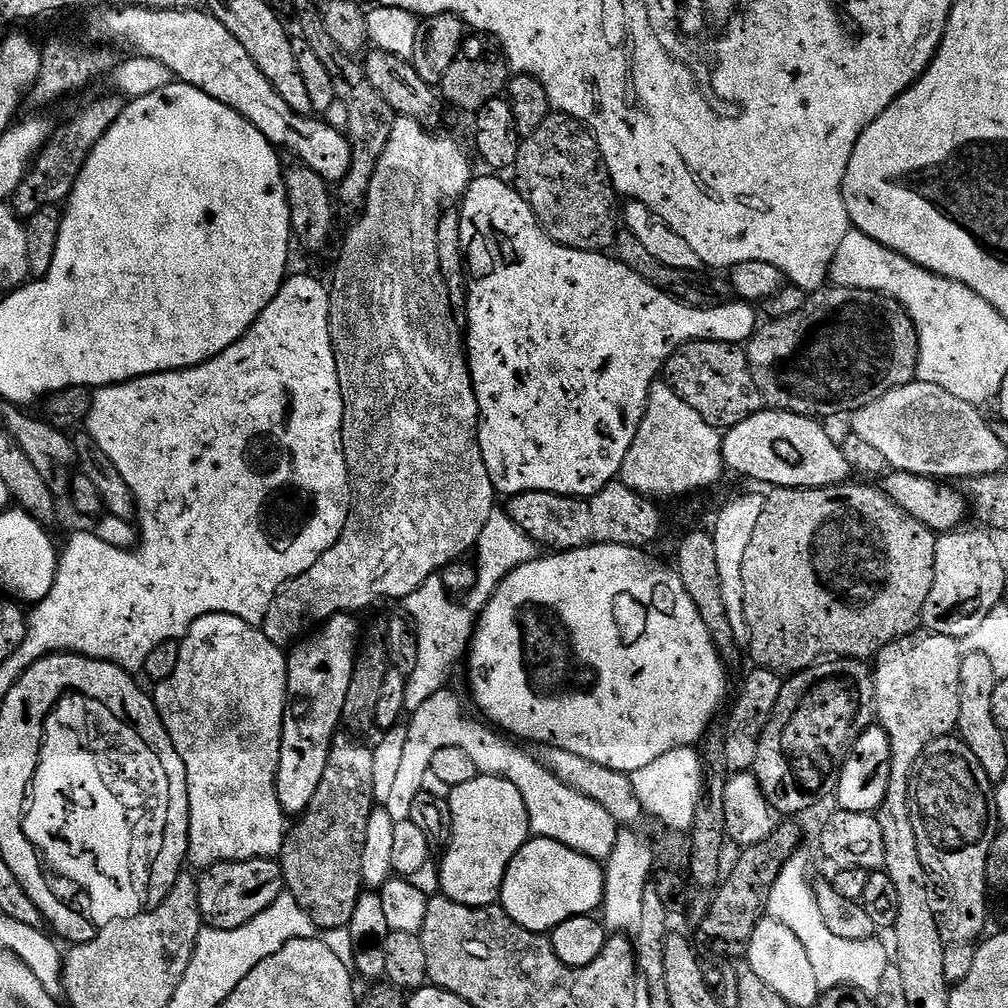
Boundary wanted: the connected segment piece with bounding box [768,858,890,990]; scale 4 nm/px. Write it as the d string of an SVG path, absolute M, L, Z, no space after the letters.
M800 858L789 861L777 881L774 882L770 894L768 912L771 919L781 920L794 934L798 934L798 942L806 946L806 954L810 954L810 963L814 966L814 975L818 978L821 990L830 988L862 988L874 990L878 986L878 978L882 978L882 970L890 963L890 952L875 939L862 942L846 942L846 938L837 938L830 934L826 922L822 920L822 910L818 910L816 889L813 881L808 881L808 872Z

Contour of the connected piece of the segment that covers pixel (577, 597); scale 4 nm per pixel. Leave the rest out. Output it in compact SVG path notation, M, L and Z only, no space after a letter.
M617 544L569 548L555 554L544 554L548 556L541 555L505 578L480 613L466 653L472 696L493 725L499 726L505 733L513 732L508 733L513 737L533 740L539 746L570 750L570 754L578 754L578 758L590 758L590 762L598 762L598 766L629 774L662 758L662 754L670 754L670 750L690 748L703 741L706 733L713 727L712 719L728 692L729 669L712 641L710 630L706 630L706 622L702 622L702 614L698 614L698 606L694 606L690 594L686 594L686 586L682 586L682 578L676 573L675 567L668 565L667 568L654 557L647 556L648 554L642 548Z

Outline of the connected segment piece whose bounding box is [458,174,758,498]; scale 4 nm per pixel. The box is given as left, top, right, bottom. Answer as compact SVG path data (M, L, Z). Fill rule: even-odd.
M499 175L480 176L469 183L458 204L460 225L462 226L462 246L468 270L468 328L466 324L466 351L468 368L472 372L472 385L476 391L476 401L480 407L480 449L490 470L490 482L501 497L511 498L524 492L553 492L559 496L594 496L620 475L626 462L626 454L638 434L638 426L648 405L652 385L657 383L668 359L684 344L692 340L709 340L727 344L747 345L756 335L757 309L747 302L729 302L720 308L695 308L683 300L669 296L661 288L655 288L646 278L634 274L615 255L603 252L583 252L562 246L544 233L536 220L532 208L525 202L511 183L499 180Z

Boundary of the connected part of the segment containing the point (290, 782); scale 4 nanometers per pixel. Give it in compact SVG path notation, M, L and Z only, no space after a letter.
M352 614L330 618L287 653L288 708L284 711L276 793L282 810L292 818L299 817L310 806L310 798L314 798L318 782L322 782L332 742L342 728L350 674L354 674L356 654L362 644L356 620L359 619Z

